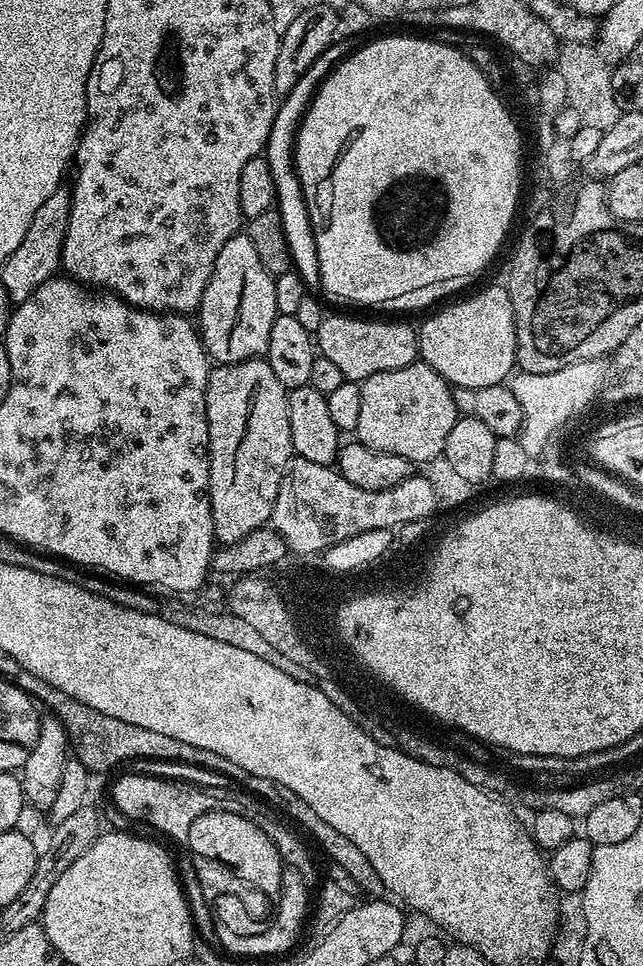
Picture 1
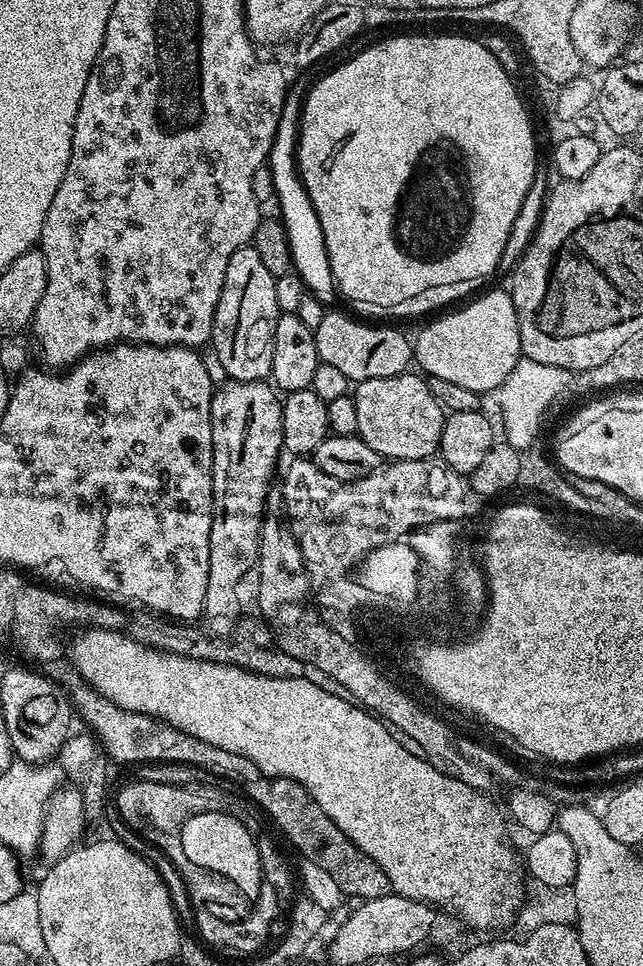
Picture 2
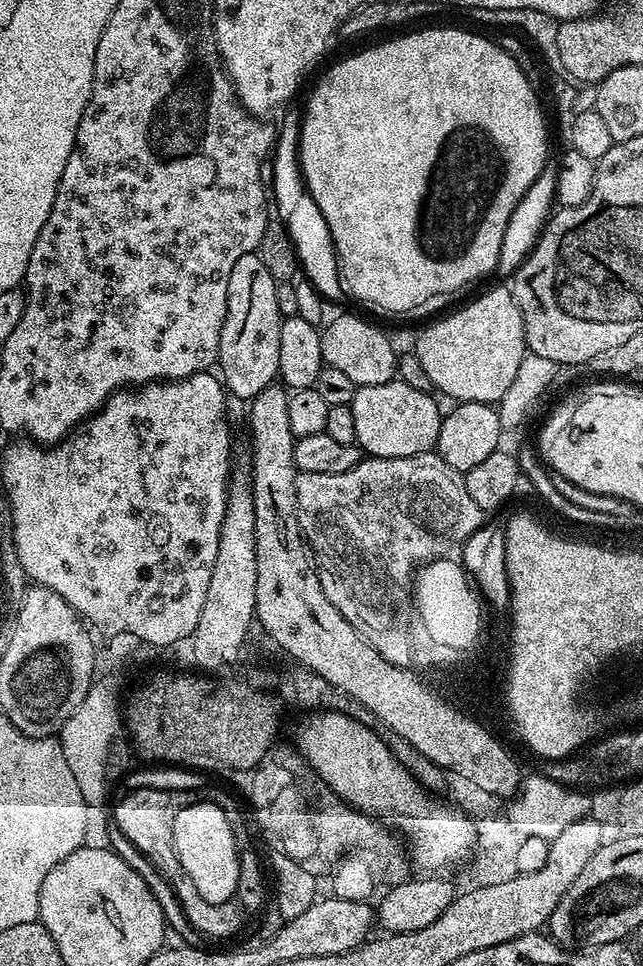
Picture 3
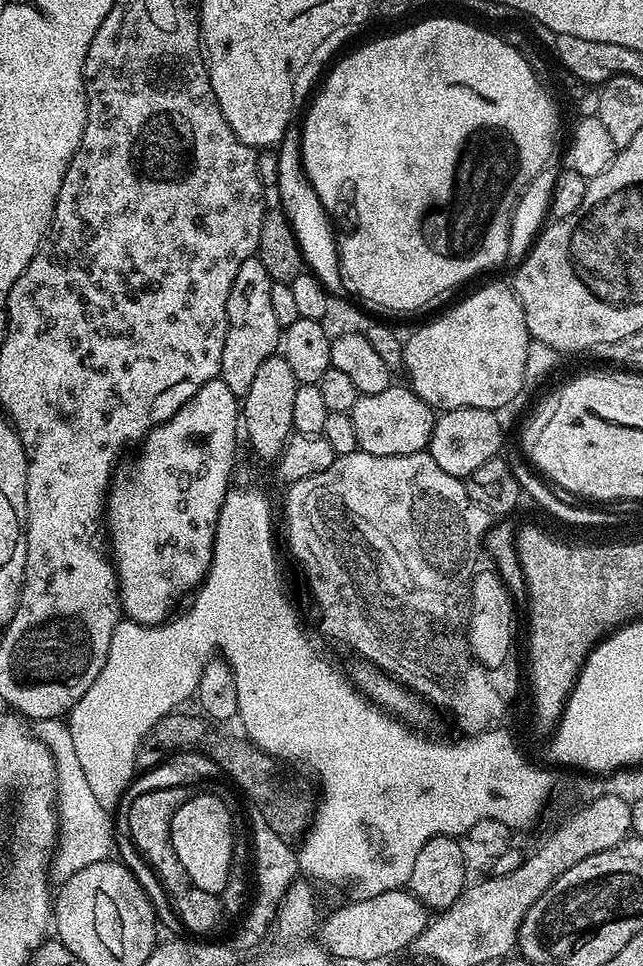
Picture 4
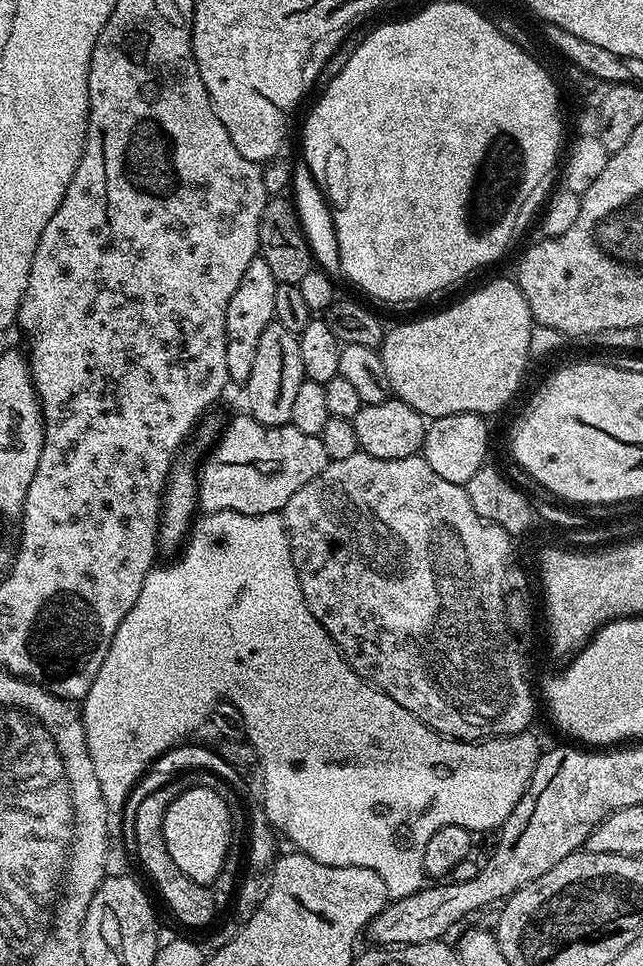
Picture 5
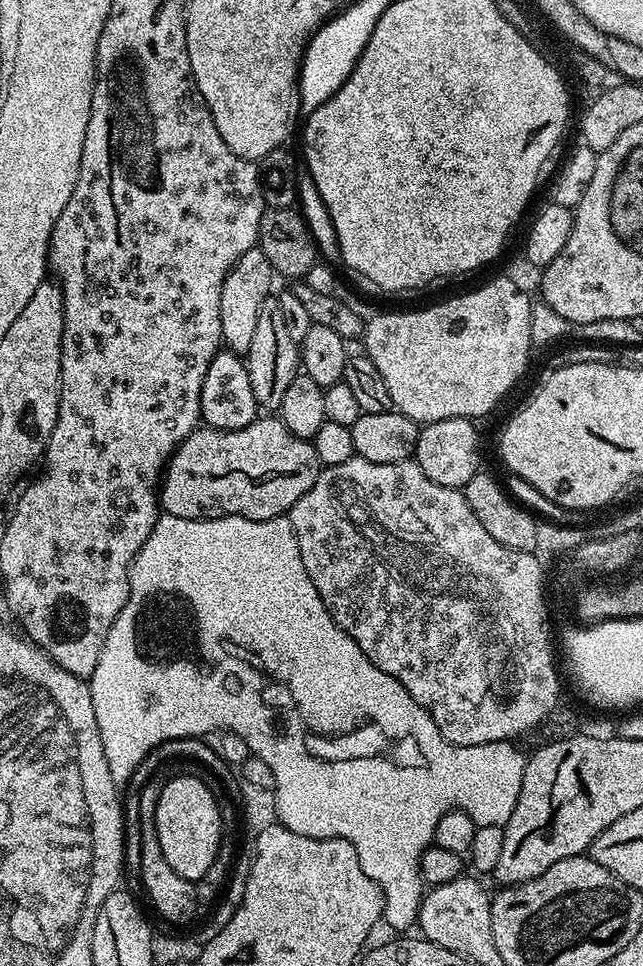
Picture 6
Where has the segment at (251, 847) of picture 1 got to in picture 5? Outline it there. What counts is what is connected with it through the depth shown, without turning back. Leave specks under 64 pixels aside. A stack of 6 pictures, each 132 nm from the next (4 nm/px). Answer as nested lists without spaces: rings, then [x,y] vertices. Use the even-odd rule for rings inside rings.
[[[192,788],[178,794],[178,798],[174,798],[166,810],[162,834],[166,838],[166,850],[172,864],[178,866],[186,878],[205,886],[215,885],[218,874],[225,871],[228,847],[234,837],[230,810],[216,790]]]

